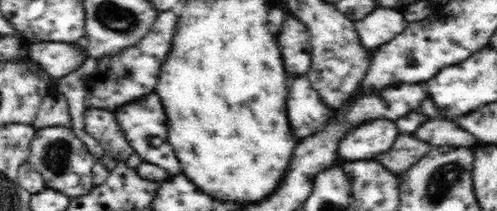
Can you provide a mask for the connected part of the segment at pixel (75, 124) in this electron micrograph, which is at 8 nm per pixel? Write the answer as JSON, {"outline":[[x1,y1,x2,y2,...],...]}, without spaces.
{"outline":[[87,56,80,68,56,80,55,90,62,93,68,101,68,112,72,122,72,131,88,148,94,156,94,162,100,161,104,156,102,145,84,130,84,100,88,77,96,70,97,59]]}

